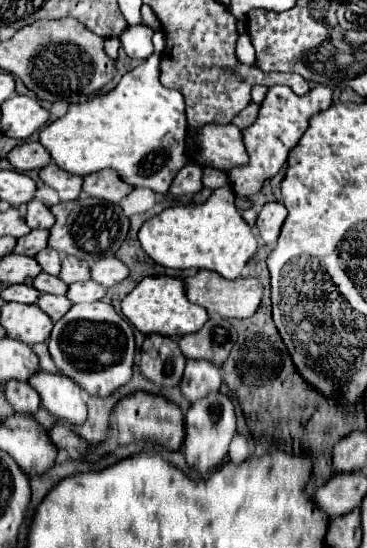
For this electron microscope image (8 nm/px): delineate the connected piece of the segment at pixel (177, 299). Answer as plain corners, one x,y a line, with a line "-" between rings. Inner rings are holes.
147,276
143,278
133,292
129,292
121,300
121,312
127,316
127,320
145,336
149,334
161,334
167,338
193,334
203,328
207,322
207,310
201,306
195,306
187,300
183,282
179,278
169,276

